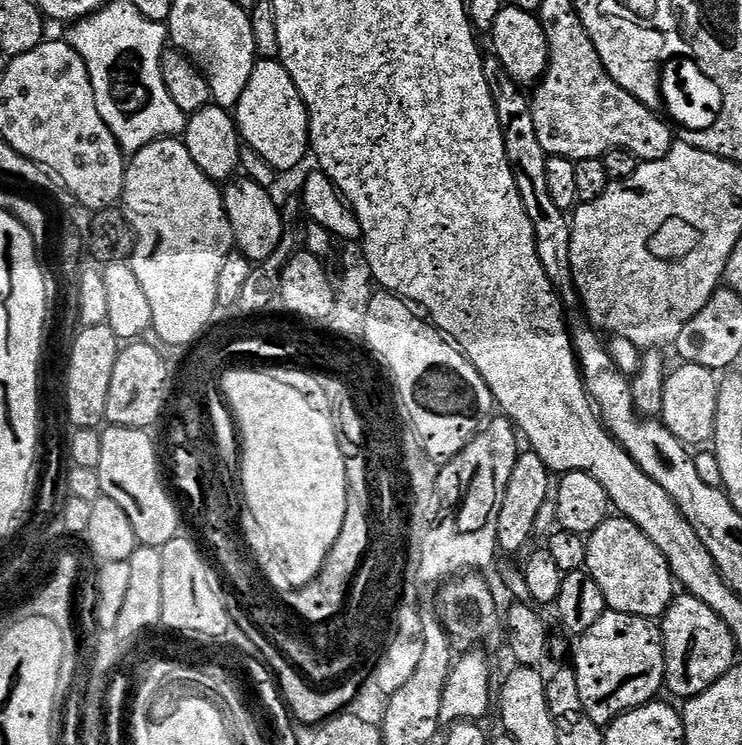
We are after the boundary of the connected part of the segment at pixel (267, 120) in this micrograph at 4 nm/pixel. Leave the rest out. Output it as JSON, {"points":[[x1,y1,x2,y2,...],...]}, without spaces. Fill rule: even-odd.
{"points":[[257,59,250,82,246,82,246,90,242,90,242,98,236,103,234,119,241,141,280,172,298,167,304,155,309,155,308,108,279,59]]}

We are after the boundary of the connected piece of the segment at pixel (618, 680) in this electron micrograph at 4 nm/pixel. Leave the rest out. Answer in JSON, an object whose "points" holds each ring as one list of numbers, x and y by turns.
{"points":[[611,610,604,611,602,616,598,618,598,622,594,623,594,626,586,630,578,636,575,641,574,647,570,652,570,664,571,667,576,669,576,677,578,678,578,694,582,694,582,706,586,706,586,714,590,714,590,718,594,718,594,722,601,726,608,726,612,721,619,718,620,715,626,714,628,711,634,711,635,708,642,707,644,704,648,704,655,701,661,694,662,689,665,687,664,682,664,634,659,623,653,622,647,616,627,616,621,612,614,612]]}

